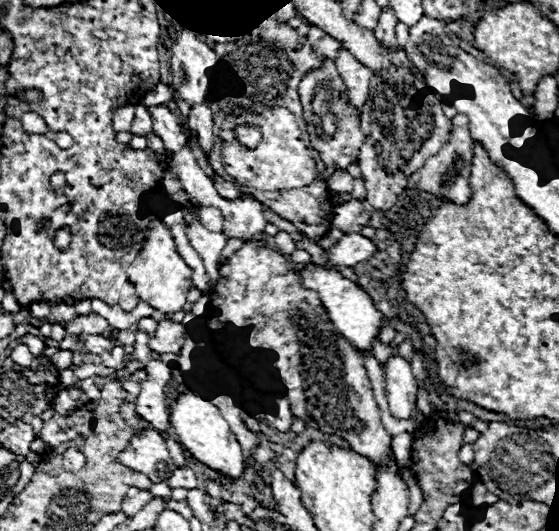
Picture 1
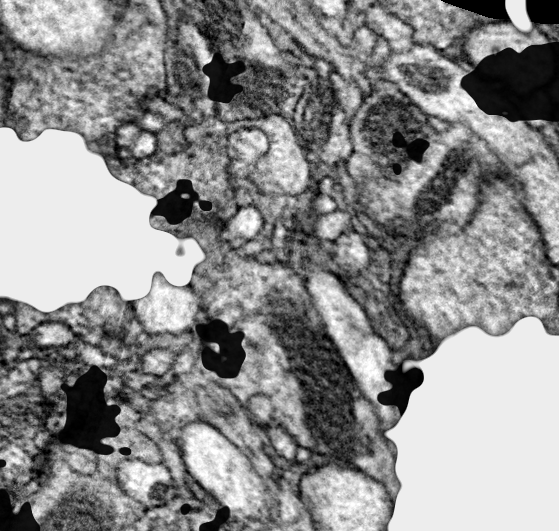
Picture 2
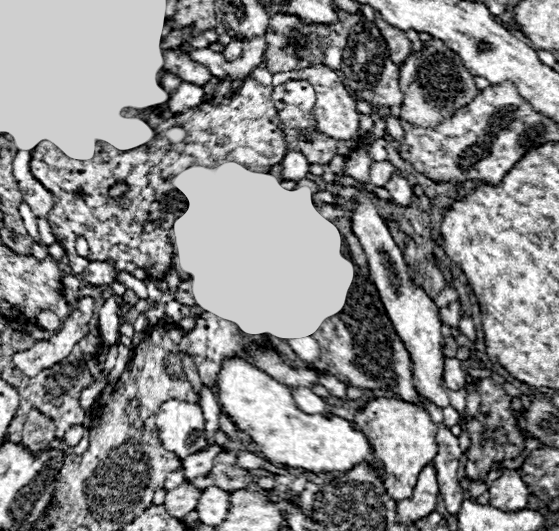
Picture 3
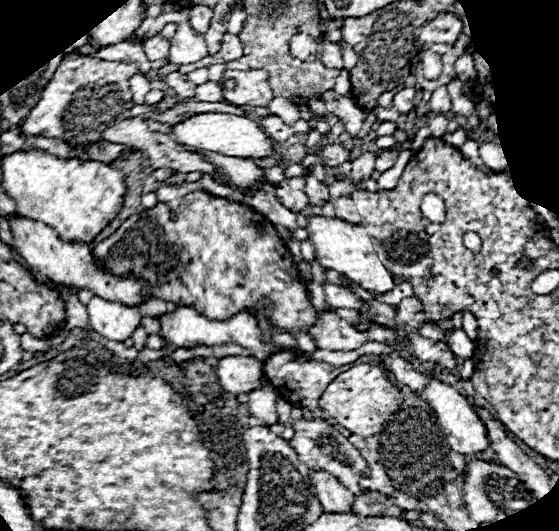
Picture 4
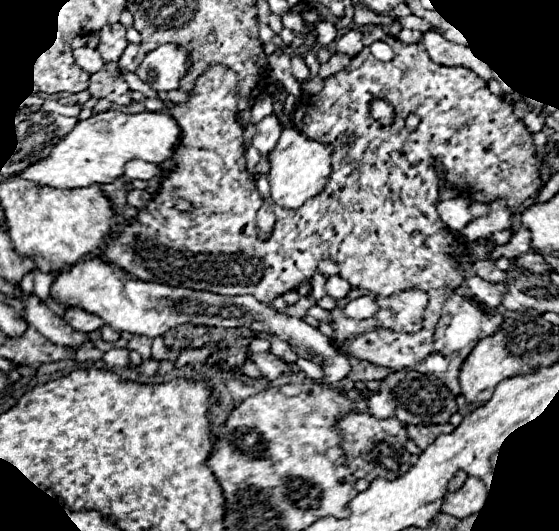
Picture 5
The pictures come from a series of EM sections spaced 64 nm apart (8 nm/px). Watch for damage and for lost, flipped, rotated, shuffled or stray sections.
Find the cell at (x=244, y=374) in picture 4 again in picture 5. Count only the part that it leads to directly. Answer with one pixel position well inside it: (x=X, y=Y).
(x=270, y=368)

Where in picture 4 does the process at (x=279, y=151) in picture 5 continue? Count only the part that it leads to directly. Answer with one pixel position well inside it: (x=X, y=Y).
(x=345, y=248)

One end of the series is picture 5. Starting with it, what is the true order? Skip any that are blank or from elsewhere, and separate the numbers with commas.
5, 3, 2, 1, 4

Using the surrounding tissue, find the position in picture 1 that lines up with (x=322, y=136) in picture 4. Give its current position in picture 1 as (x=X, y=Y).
(x=108, y=371)

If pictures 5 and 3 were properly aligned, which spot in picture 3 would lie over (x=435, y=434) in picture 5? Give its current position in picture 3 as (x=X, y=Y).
(x=390, y=26)

